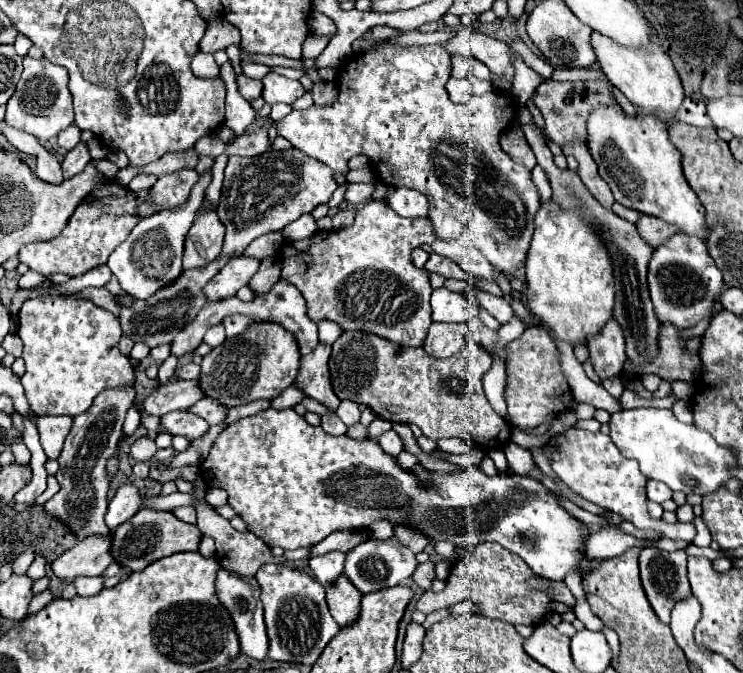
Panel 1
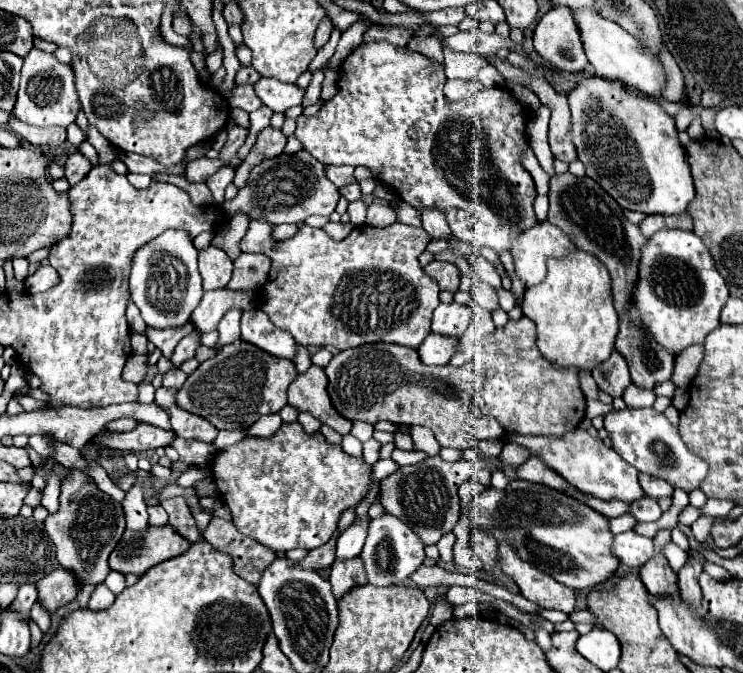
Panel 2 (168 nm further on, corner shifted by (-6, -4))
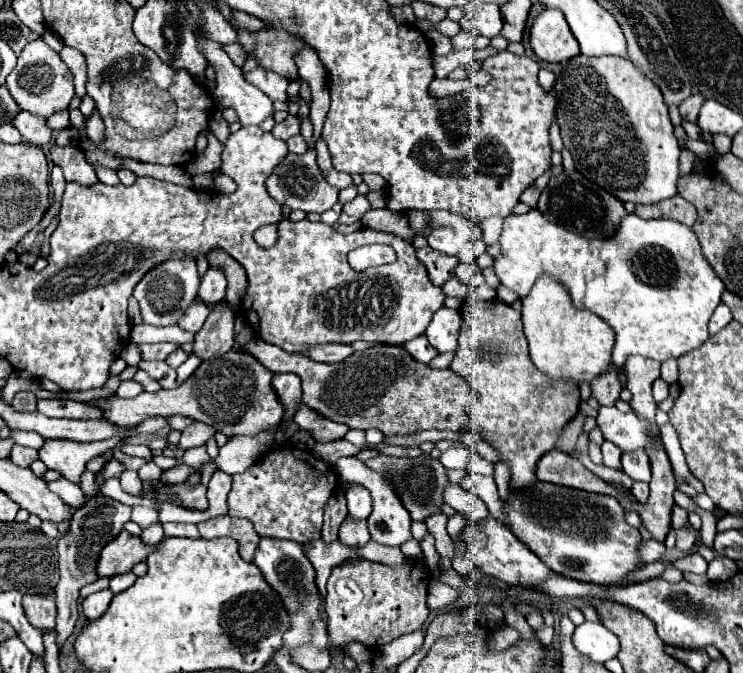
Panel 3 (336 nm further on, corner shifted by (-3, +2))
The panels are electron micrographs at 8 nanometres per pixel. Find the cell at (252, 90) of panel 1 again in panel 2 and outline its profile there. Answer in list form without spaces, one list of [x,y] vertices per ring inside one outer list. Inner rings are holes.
[[[241,65],[241,69],[235,75],[235,83],[237,85],[243,85],[243,83],[255,85],[259,79],[261,79],[261,75],[257,75],[257,71],[253,67],[245,67],[245,65]]]

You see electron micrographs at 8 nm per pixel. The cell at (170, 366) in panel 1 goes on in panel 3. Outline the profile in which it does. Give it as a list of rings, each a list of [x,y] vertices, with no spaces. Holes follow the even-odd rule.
[[[192,421],[192,425],[188,425],[184,431],[182,431],[182,437],[180,437],[180,447],[182,449],[192,449],[192,447],[200,447],[204,445],[208,439],[214,437],[214,429],[202,421]]]

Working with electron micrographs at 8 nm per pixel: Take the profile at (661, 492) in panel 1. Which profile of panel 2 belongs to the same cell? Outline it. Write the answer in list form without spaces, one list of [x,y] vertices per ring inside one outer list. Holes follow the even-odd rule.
[[[639,473],[639,483],[649,497],[671,497],[673,495],[673,487],[669,487],[665,479],[657,479],[653,475]]]

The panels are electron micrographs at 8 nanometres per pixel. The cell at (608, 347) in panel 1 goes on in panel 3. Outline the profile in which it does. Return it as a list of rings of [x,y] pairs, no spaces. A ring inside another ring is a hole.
[[[610,365],[610,369],[596,379],[592,379],[592,395],[600,401],[600,405],[614,405],[622,391],[622,381],[620,381],[620,371],[618,367]]]

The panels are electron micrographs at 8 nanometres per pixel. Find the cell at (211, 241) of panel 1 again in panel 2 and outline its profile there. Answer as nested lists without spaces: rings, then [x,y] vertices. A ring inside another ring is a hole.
[[[207,247],[199,251],[199,271],[203,277],[203,289],[213,291],[221,289],[229,283],[233,261],[227,257],[225,251],[217,247]]]

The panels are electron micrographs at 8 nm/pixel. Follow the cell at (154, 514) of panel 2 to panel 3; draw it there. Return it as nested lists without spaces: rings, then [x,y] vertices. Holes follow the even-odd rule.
[[[152,523],[150,527],[146,527],[144,531],[142,531],[142,541],[144,543],[158,543],[158,541],[162,541],[164,539],[164,533],[162,533],[162,523]]]

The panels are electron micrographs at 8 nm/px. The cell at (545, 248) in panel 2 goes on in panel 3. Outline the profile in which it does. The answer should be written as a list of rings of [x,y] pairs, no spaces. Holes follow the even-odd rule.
[[[532,209],[526,215],[510,215],[504,219],[500,245],[502,253],[494,261],[494,271],[500,277],[500,283],[524,297],[542,273],[560,279],[570,291],[574,307],[590,309],[614,329],[616,345],[612,349],[612,363],[616,367],[622,367],[628,355],[644,355],[662,363],[700,347],[708,339],[710,317],[720,305],[726,289],[708,259],[702,255],[694,231],[672,219],[644,221],[632,213],[626,221],[622,221],[618,237],[590,241],[554,225],[552,221],[546,221],[538,209]]]

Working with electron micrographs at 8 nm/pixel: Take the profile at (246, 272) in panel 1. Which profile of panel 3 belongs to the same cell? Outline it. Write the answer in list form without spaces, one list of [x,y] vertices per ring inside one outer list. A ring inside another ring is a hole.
[[[196,299],[196,301],[192,301],[192,303],[190,303],[190,307],[186,309],[186,313],[180,317],[178,325],[180,325],[182,329],[186,329],[186,331],[196,333],[196,331],[200,331],[200,329],[202,329],[202,325],[204,325],[204,321],[206,321],[206,317],[208,317],[208,313],[210,313],[208,303],[204,303],[204,301]]]

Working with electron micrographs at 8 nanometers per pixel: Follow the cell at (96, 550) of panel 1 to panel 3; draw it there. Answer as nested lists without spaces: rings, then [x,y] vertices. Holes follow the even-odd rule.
[[[26,593],[22,599],[28,621],[38,629],[54,629],[56,623],[56,595],[52,593]]]

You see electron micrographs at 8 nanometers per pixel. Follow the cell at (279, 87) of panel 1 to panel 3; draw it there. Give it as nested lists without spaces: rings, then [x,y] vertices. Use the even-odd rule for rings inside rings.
[[[252,69],[246,73],[246,81],[250,81],[250,85],[262,89],[262,93],[266,93],[272,101],[286,101],[286,89],[288,89],[288,79],[278,77],[276,73],[264,71],[264,69]]]

